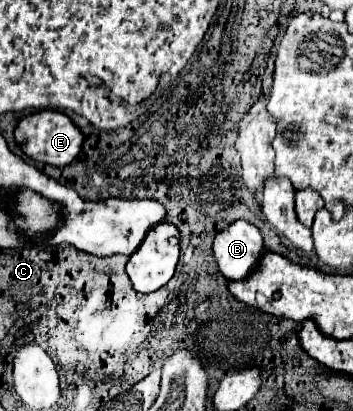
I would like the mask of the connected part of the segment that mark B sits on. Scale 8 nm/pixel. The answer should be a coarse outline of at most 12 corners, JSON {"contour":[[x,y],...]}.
{"contour":[[238,219],[214,237],[220,273],[248,277],[264,253],[260,231]]}

